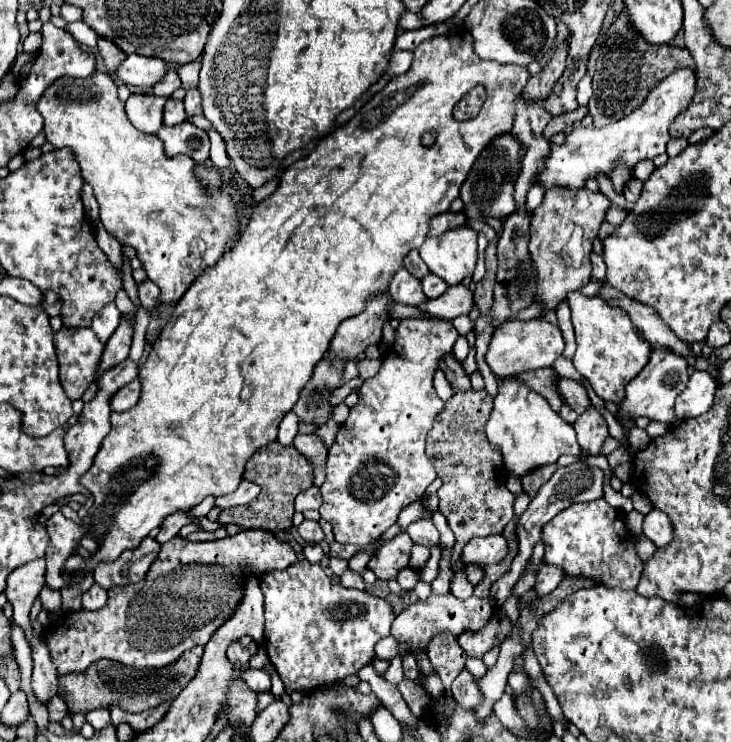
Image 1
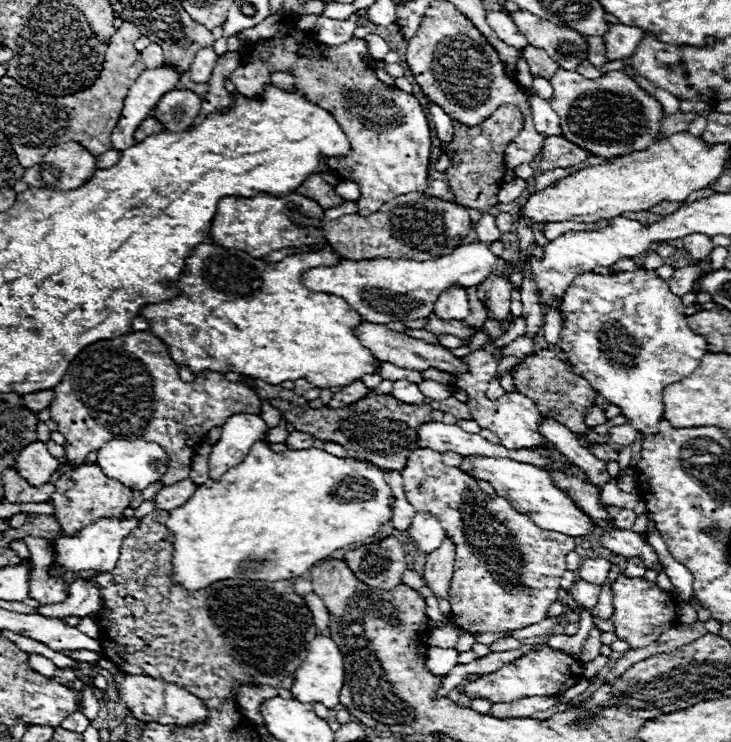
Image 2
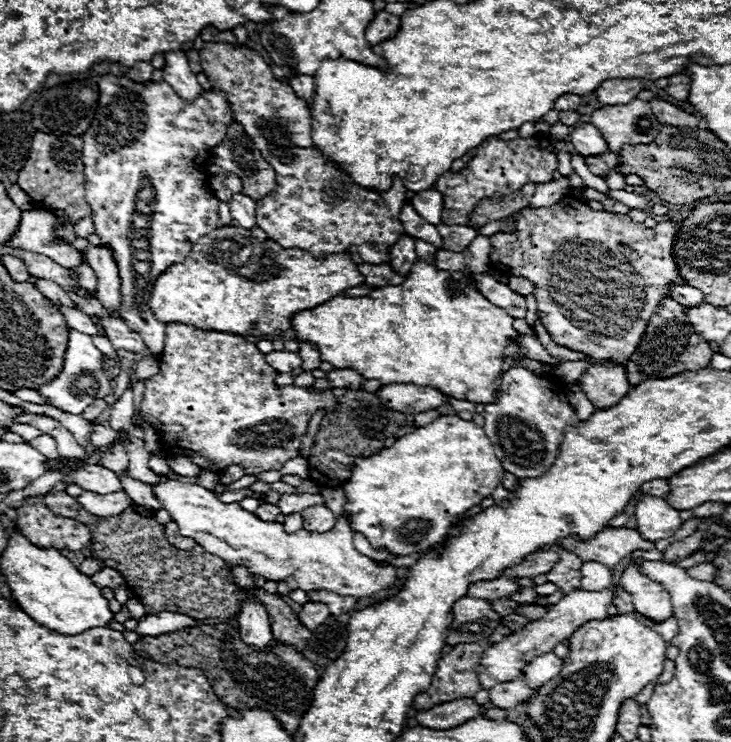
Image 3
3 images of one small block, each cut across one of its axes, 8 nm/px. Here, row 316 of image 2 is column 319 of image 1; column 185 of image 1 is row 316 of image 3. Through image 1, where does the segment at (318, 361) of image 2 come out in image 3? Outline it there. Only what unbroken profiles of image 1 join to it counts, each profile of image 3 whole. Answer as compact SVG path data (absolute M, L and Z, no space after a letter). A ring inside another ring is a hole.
M416 260L402 284L376 288L362 298L336 296L312 310L298 312L292 318L292 328L296 330L298 342L306 340L316 344L322 362L334 368L352 368L364 378L376 378L382 384L430 386L456 400L488 404L498 402L496 394L502 384L504 348L516 336L512 322L514 318L474 290L464 274L436 270L428 262Z

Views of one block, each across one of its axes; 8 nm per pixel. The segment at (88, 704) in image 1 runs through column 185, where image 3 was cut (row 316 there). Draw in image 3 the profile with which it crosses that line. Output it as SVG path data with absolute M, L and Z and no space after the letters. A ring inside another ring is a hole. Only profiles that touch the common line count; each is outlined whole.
M666 298L662 302L660 310L656 312L656 316L652 316L638 350L632 354L632 360L626 364L628 384L636 386L640 382L654 380L654 378L670 378L670 376L676 376L684 370L706 368L712 360L712 354L714 352L710 350L708 342L702 340L696 334L694 326L688 322L684 306L680 306L672 298Z

